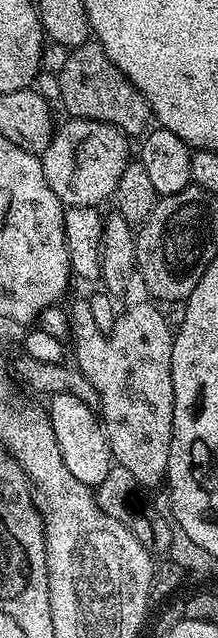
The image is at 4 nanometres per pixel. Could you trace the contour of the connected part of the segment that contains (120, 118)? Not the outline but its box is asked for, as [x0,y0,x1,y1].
[56,43,151,137]

